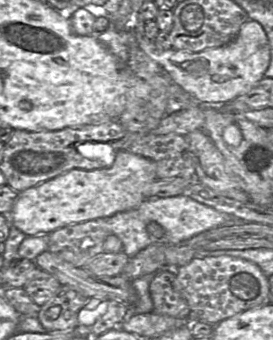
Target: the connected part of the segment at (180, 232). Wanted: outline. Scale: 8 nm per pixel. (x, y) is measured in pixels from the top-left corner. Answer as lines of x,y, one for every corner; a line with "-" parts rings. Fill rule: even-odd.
183,194
164,198
145,199
137,208
118,212
109,217
88,221
99,222
99,226
102,229
107,230
109,234
116,235
122,242
122,251
129,258
135,256
138,252
154,242
178,245
185,240
213,228
249,223
201,204
-
151,222
158,223
164,229
164,237
161,240
153,238
147,232
147,225

